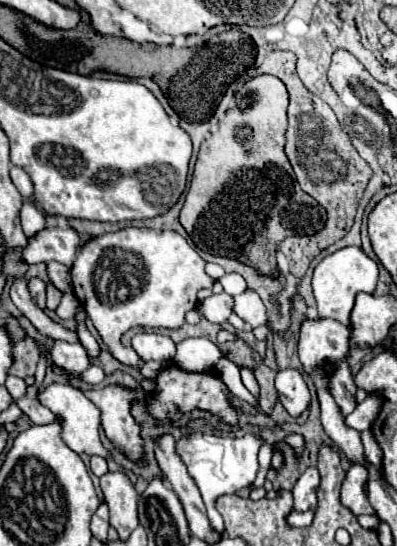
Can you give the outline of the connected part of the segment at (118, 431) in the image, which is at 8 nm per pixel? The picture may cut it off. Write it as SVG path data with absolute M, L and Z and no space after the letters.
M106 386L84 390L84 394L100 408L102 426L112 444L122 452L126 452L132 460L140 460L142 456L140 426L130 416L130 402L132 398L142 398L144 392L128 392L118 386Z

